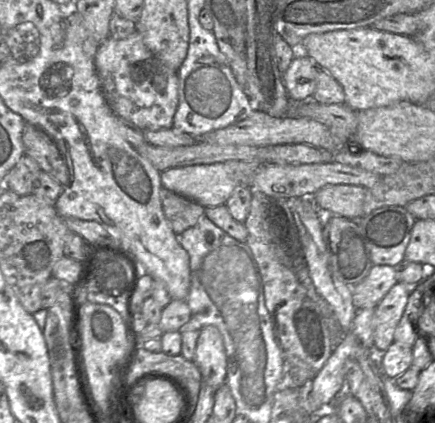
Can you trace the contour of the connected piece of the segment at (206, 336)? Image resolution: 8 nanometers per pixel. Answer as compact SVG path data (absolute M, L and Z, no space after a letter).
M213 325L203 326L197 339L194 362L201 376L214 390L226 383L226 353L220 331Z

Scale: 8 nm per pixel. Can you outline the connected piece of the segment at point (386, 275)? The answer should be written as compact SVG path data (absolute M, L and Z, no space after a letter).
M373 265L368 275L352 287L356 309L375 308L390 288L397 283L392 266Z

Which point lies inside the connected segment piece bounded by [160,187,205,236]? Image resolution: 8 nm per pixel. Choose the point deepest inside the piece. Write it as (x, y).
(182, 213)

